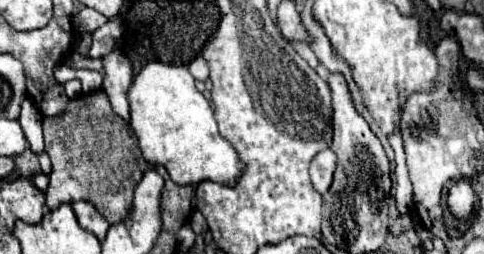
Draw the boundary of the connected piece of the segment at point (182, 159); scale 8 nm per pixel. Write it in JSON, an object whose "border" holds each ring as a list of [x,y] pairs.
{"border":[[[146,63],[128,87],[130,125],[138,137],[142,155],[152,165],[164,165],[170,179],[180,185],[216,181],[234,185],[244,171],[240,157],[218,133],[218,125],[206,97],[194,87],[194,77],[186,65]]]}

